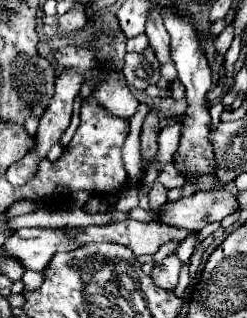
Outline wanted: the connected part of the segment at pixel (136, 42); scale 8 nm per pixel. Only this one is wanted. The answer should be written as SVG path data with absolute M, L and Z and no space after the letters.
M137 35L133 39L127 39L127 51L129 53L143 53L147 49L147 37L145 35Z

